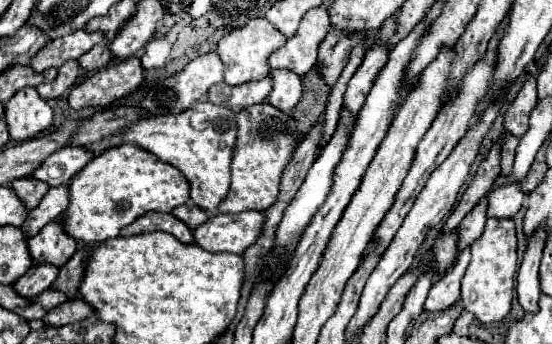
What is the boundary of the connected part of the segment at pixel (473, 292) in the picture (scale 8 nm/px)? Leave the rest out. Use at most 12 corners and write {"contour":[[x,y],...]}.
{"contour":[[488,219],[472,243],[462,305],[502,321],[514,297],[512,219]]}

